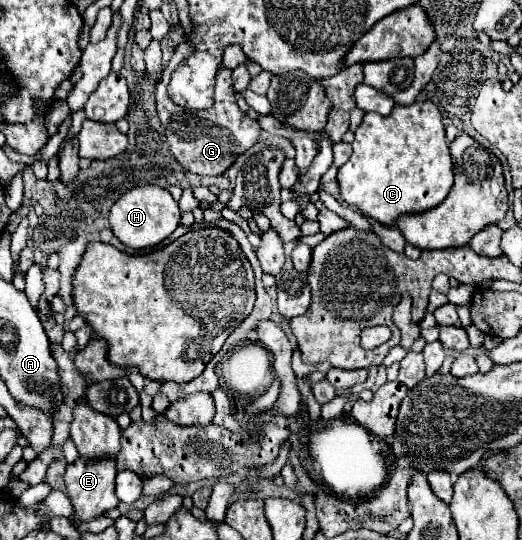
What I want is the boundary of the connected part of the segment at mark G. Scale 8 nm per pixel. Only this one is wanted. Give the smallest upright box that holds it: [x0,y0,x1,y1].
[156,41,260,175]

